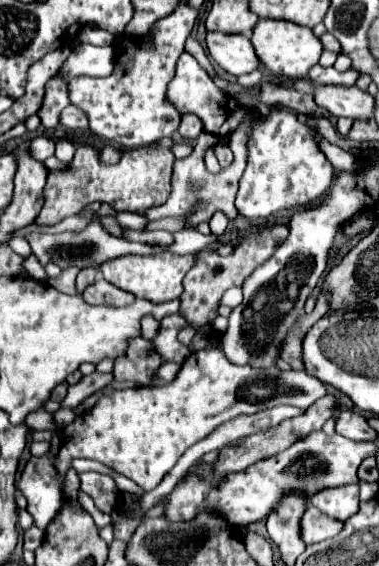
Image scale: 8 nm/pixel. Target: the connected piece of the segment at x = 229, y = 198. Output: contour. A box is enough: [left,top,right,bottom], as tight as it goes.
[139,121,251,227]

